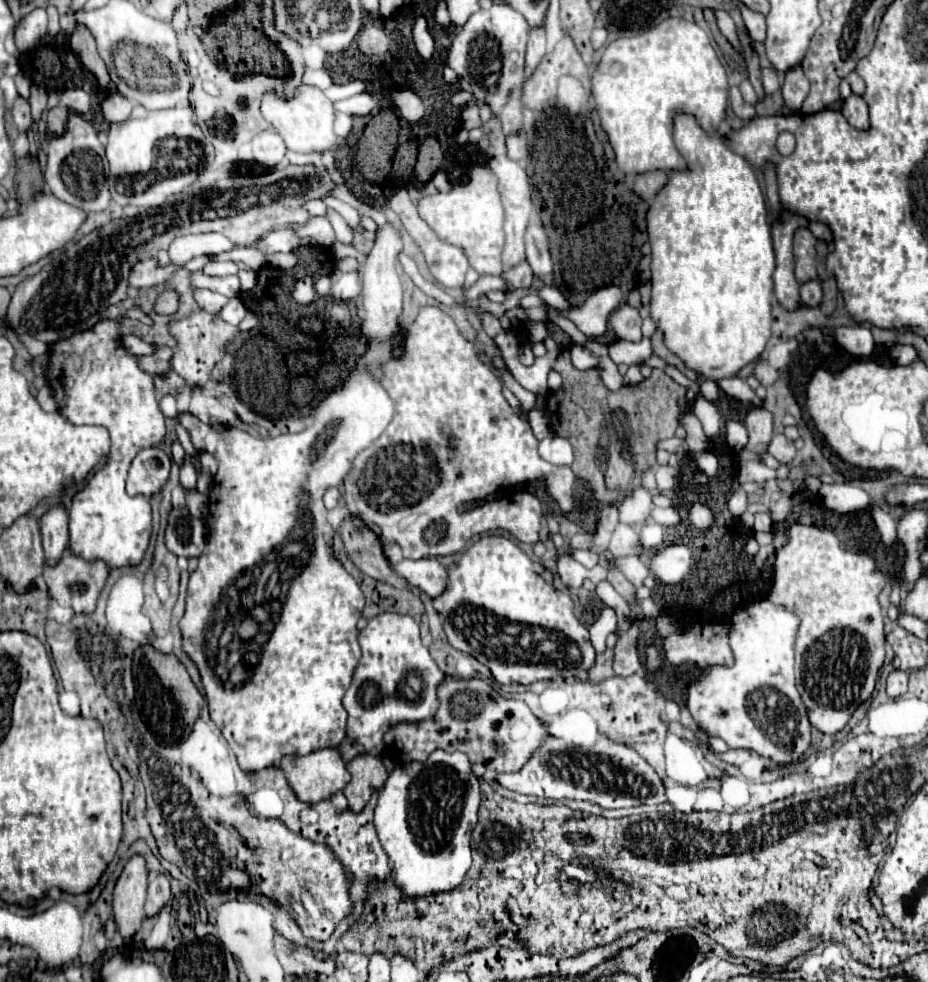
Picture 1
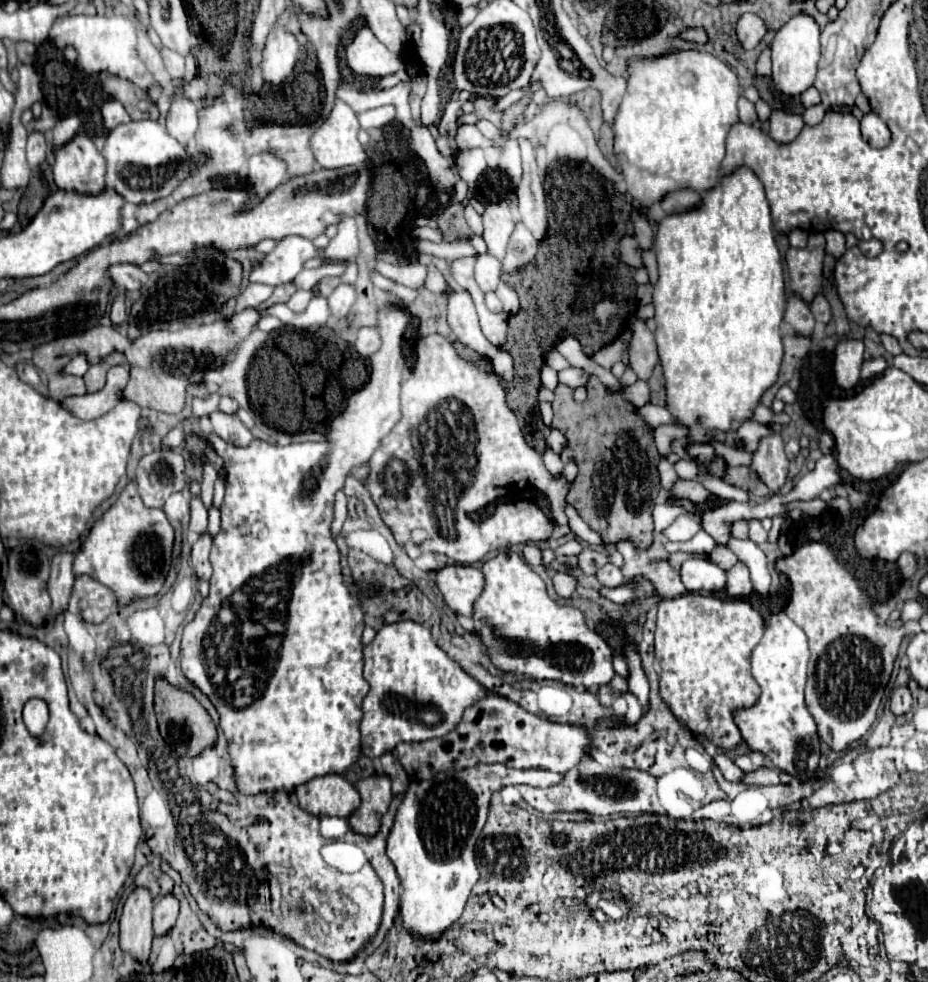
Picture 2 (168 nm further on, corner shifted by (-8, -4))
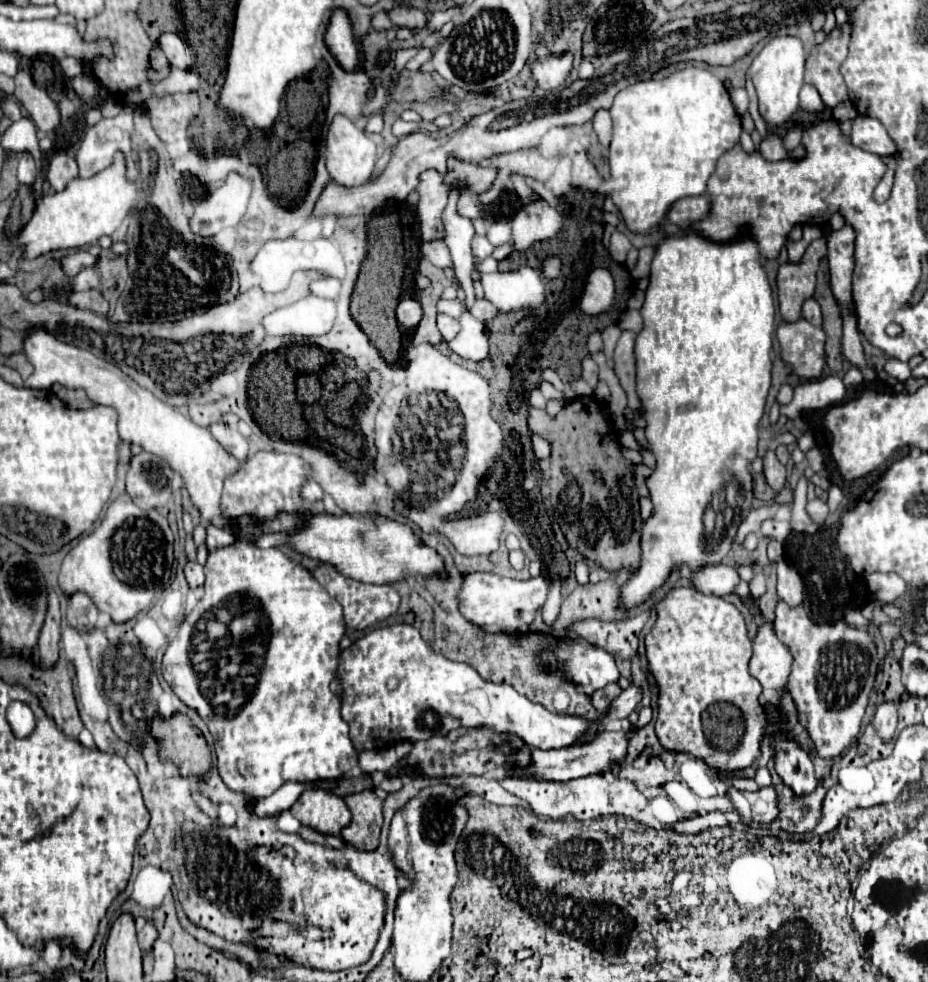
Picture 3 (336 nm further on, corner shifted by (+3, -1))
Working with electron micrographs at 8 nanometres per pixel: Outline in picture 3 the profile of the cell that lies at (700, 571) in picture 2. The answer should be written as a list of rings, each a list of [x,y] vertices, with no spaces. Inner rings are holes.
[[[724,564],[706,566],[702,572],[692,574],[690,580],[694,582],[696,590],[704,594],[714,594],[714,596],[732,594],[734,588],[740,584],[738,570],[732,566],[724,566]]]

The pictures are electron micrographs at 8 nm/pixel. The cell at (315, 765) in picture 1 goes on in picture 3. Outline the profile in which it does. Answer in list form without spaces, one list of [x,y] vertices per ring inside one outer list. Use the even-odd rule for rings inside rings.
[[[306,790],[290,812],[296,820],[300,820],[300,824],[332,836],[338,836],[352,820],[344,800],[326,790]]]

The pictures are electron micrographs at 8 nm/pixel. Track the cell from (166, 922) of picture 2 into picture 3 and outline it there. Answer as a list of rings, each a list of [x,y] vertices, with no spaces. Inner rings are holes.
[[[146,922],[144,928],[138,930],[138,944],[140,944],[140,948],[142,948],[142,954],[146,954],[146,952],[152,950],[152,944],[154,944],[156,936],[158,936],[158,932],[156,932],[156,928],[152,926],[152,922]]]

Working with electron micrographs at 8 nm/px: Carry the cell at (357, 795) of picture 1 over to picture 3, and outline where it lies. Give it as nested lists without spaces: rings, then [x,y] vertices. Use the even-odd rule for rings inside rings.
[[[372,790],[350,794],[344,800],[352,812],[352,824],[342,830],[342,840],[358,850],[376,850],[382,828],[382,800]]]

